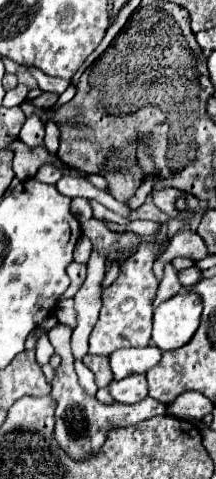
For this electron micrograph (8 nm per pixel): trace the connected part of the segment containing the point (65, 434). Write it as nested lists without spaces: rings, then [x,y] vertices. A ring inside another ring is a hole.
[[[57,322],[57,326],[47,332],[49,342],[55,346],[55,352],[63,360],[61,366],[55,370],[55,378],[51,382],[51,386],[53,386],[51,396],[57,402],[55,440],[59,442],[61,450],[65,450],[65,454],[71,460],[81,462],[81,460],[87,460],[87,458],[93,458],[95,454],[99,454],[99,450],[103,446],[103,440],[105,440],[105,436],[111,428],[129,426],[129,424],[137,424],[141,420],[147,420],[147,418],[153,418],[153,416],[159,416],[159,414],[167,414],[169,406],[163,404],[163,402],[155,402],[155,398],[145,398],[143,402],[137,402],[137,404],[131,404],[131,406],[127,406],[127,404],[105,406],[97,398],[87,396],[85,390],[79,386],[75,368],[73,368],[73,354],[71,354],[71,346],[69,346],[71,334],[73,334],[73,328],[63,324],[63,322]]]

